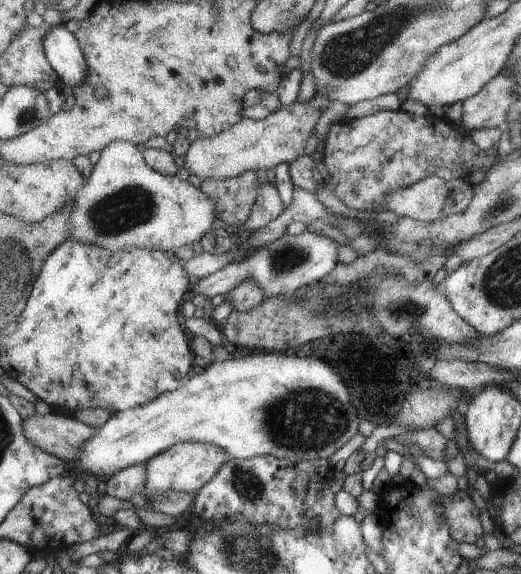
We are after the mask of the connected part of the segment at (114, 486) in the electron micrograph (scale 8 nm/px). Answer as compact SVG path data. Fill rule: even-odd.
M138 462L118 470L104 480L106 488L105 494L116 498L116 500L126 500L134 494L141 493L144 482L146 482L146 462Z

